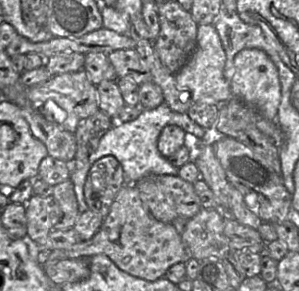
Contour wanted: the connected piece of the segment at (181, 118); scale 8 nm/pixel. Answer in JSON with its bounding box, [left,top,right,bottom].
[70,102,207,214]

